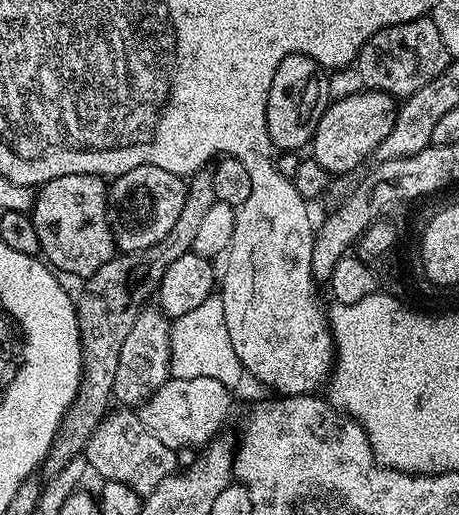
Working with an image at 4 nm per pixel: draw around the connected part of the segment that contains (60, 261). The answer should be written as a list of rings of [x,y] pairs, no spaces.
[[[71,173],[40,184],[31,218],[44,262],[62,276],[78,275],[78,280],[84,281],[99,265],[107,265],[114,257],[113,230],[109,228],[109,189],[102,176]]]

